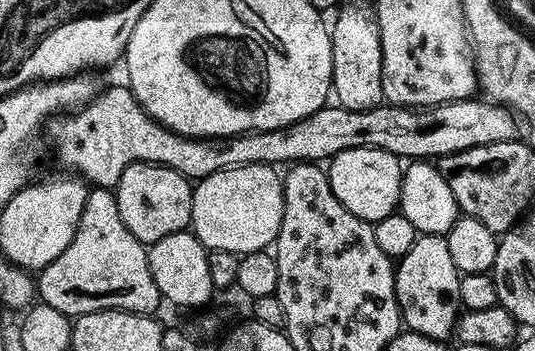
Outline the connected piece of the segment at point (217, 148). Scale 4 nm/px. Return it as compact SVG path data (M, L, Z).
M121 84L121 86L109 86L106 90L104 87L87 105L54 117L48 123L47 134L49 130L49 138L57 149L58 160L69 169L66 171L80 176L94 187L113 188L116 187L119 176L123 176L125 169L136 162L154 162L157 166L166 166L179 172L184 178L200 180L220 170L251 164L272 167L276 167L277 162L321 164L326 160L332 160L334 156L347 148L375 147L389 151L405 160L437 160L449 154L486 146L489 143L514 141L517 136L515 134L516 115L500 103L488 101L485 103L478 100L477 98L464 99L432 108L382 104L369 110L348 110L336 104L326 104L321 109L311 112L311 116L278 130L256 130L250 134L236 134L233 138L188 138L167 129L162 122L155 121L135 100L128 85Z

